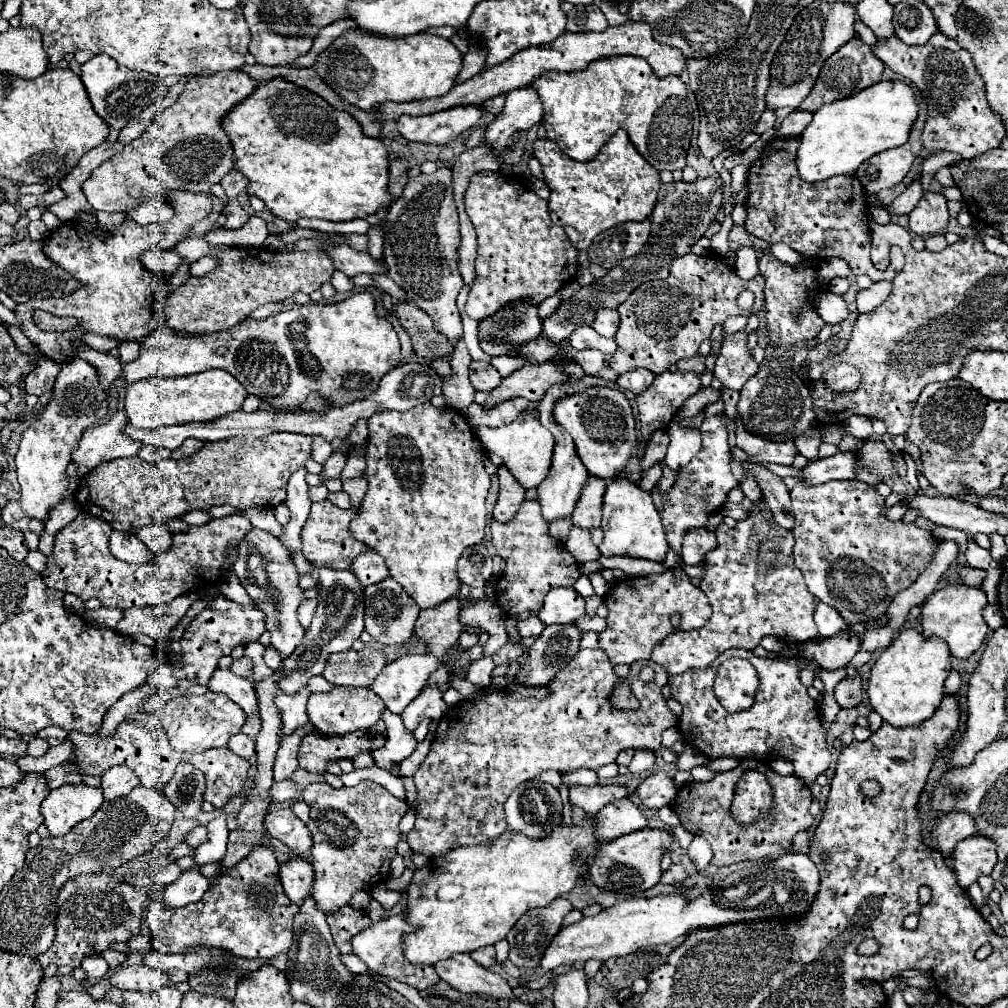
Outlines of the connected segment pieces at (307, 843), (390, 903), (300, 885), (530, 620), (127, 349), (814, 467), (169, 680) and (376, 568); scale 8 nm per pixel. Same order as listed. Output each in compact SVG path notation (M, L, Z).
M271 810L265 814L263 826L267 828L267 834L271 838L277 838L285 842L297 856L309 854L311 850L311 834L307 826L289 810Z
M381 884L381 886L371 888L371 896L373 896L373 900L377 900L385 910L391 910L391 908L399 902L401 892L395 892L395 890L383 888L383 884Z
M289 858L279 866L279 878L285 894L297 906L303 904L303 898L307 896L307 892L311 892L313 876L313 866L303 858Z
M527 616L523 620L517 622L517 632L521 638L527 638L527 636L541 636L541 632L545 630L545 624L541 620L537 620L537 616Z
M134 341L122 342L118 348L120 354L120 362L124 364L127 362L131 362L138 357L140 344Z
M837 452L825 460L813 460L807 468L801 470L799 480L807 484L823 484L829 480L855 480L857 478L857 460L855 452Z
M163 664L151 674L151 680L147 680L147 684L157 688L173 688L179 684L179 680L173 676L173 668L169 664Z
M365 552L363 556L357 556L351 570L355 572L355 576L359 576L363 586L377 584L389 576L387 564L377 552Z

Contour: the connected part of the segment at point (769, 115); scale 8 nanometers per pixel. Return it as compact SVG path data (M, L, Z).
M769 108L769 110L765 110L763 112L763 116L761 116L761 122L759 122L759 126L755 126L755 132L757 134L763 134L763 132L767 132L767 130L771 130L773 126L775 126L775 112Z

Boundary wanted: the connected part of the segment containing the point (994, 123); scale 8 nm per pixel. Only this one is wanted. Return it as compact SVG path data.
M935 32L923 46L907 46L899 38L881 38L873 46L873 54L893 72L911 80L923 94L929 120L925 124L921 144L925 150L949 150L963 158L979 156L991 148L999 148L1005 138L1005 126L985 98L985 82L977 72L973 58L955 40Z

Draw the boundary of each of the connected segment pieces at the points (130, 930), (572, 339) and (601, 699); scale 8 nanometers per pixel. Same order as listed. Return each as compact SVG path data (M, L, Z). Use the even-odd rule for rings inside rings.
M83 874L69 880L57 900L57 936L51 948L39 956L37 962L41 966L55 964L79 968L83 956L91 956L91 952L105 952L111 942L127 942L131 936L141 932L143 904L151 894L153 890L147 886L137 888L109 874Z
M587 324L575 328L575 332L571 332L571 336L567 338L567 342L569 342L575 350L595 348L595 350L601 350L603 354L615 352L615 342L613 342L611 338L599 336L599 334L597 334L591 326L587 326Z
M587 632L581 638L573 662L551 680L551 694L545 700L515 700L507 692L495 688L481 690L473 700L449 708L439 720L429 756L413 776L419 810L415 828L407 834L411 850L435 858L451 848L495 840L495 836L507 830L503 812L507 796L521 782L539 776L541 770L557 770L561 774L577 768L597 770L615 762L617 754L625 748L661 748L663 730L679 724L679 718L669 712L661 694L669 674L653 660L631 664L629 674L625 682L631 684L641 708L615 712L609 706L609 696L615 682L621 682L621 678L615 676L613 664L603 656L603 650L599 650L597 632ZM645 666L655 670L651 682L639 678Z

